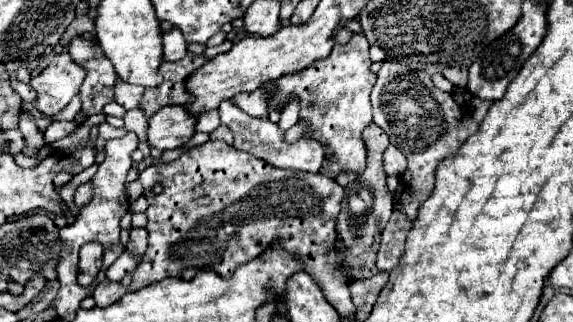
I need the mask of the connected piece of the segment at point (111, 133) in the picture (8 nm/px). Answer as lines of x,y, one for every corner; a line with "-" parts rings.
103,122
103,124
99,126
99,136
105,138
105,140
121,138
121,136
125,136
125,134
127,134
127,128
113,128
113,126
107,124
107,122

